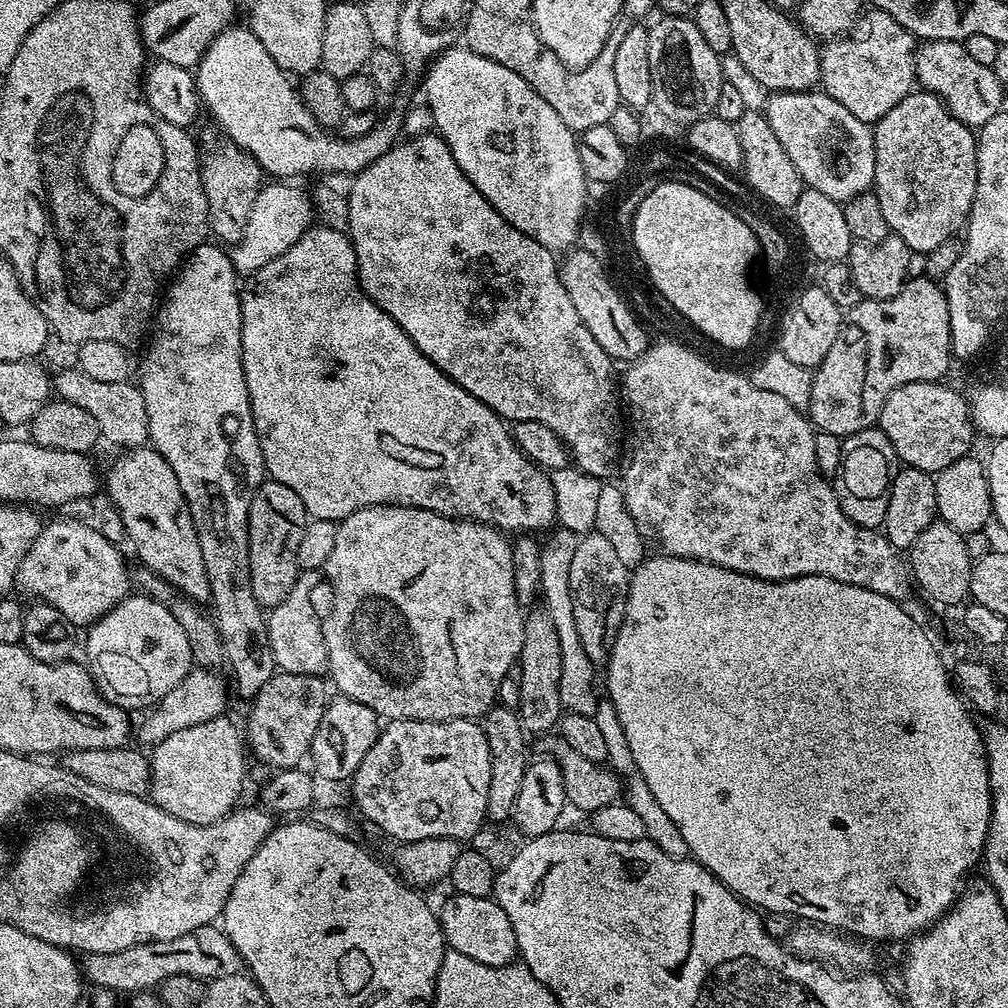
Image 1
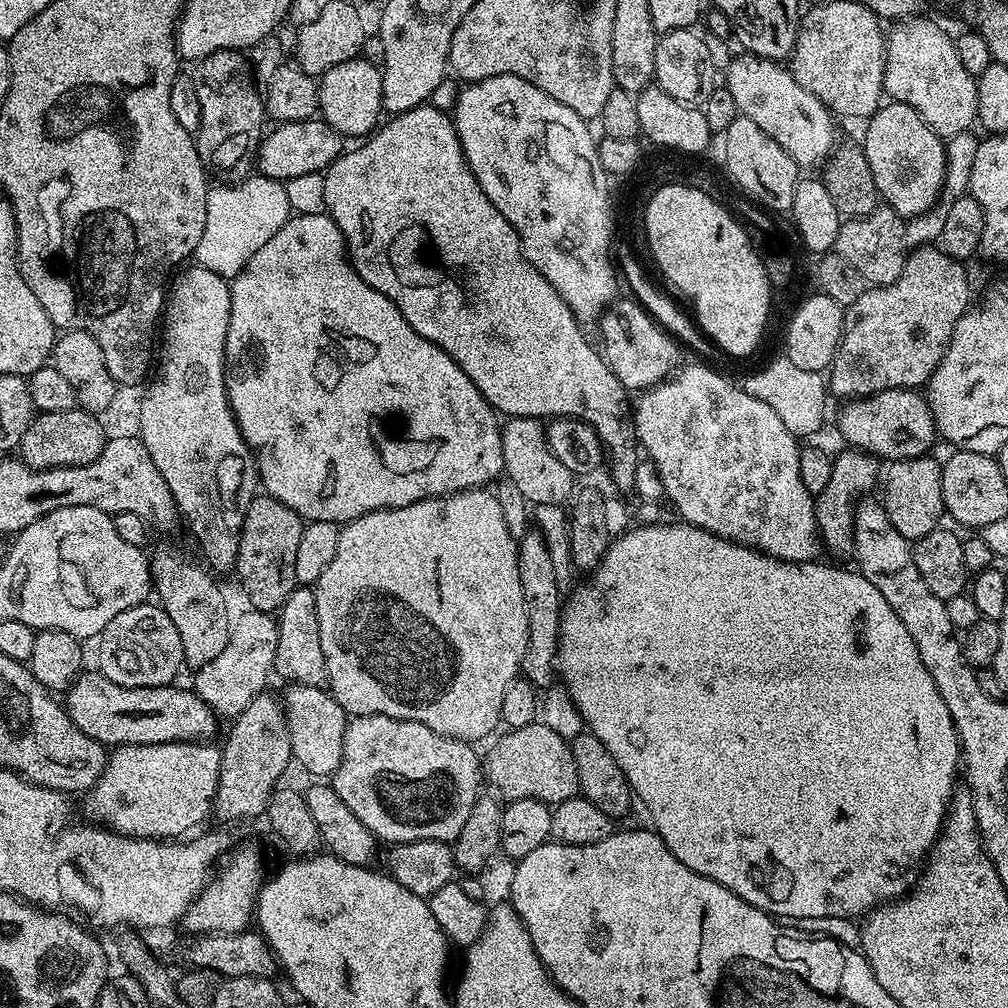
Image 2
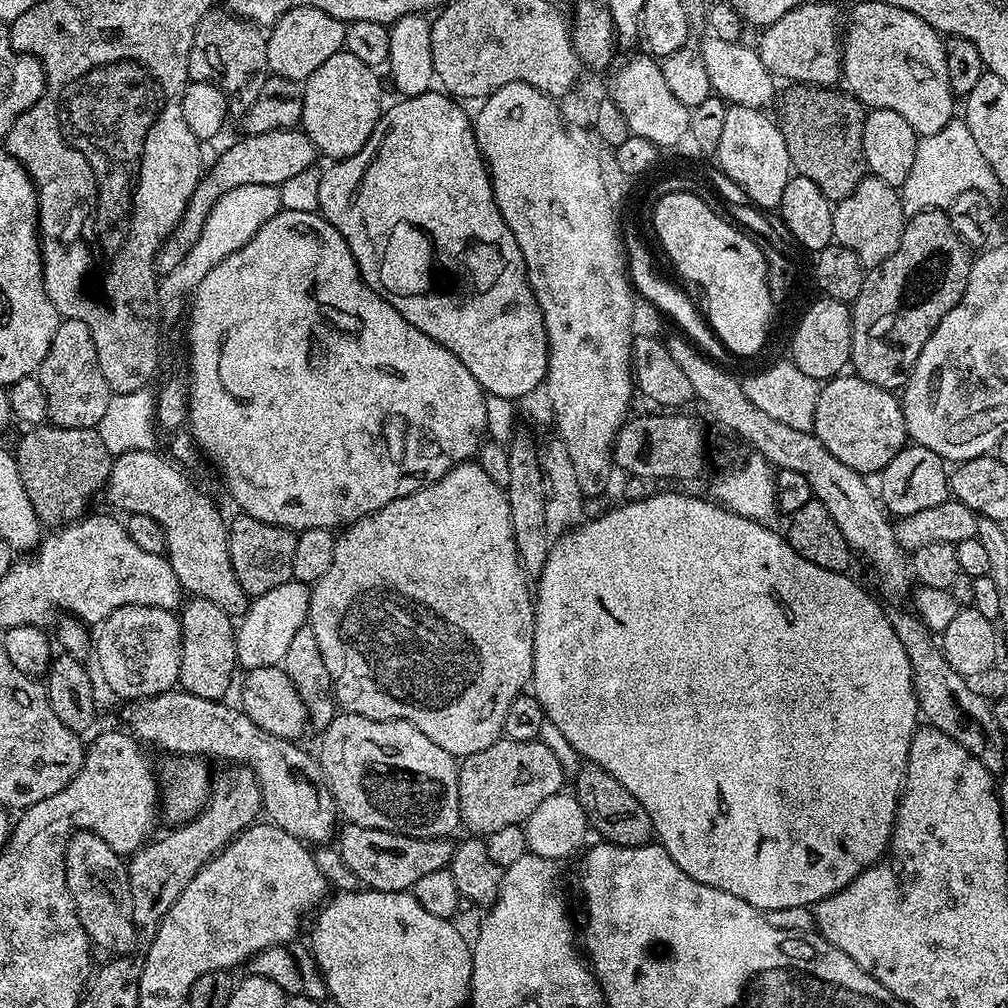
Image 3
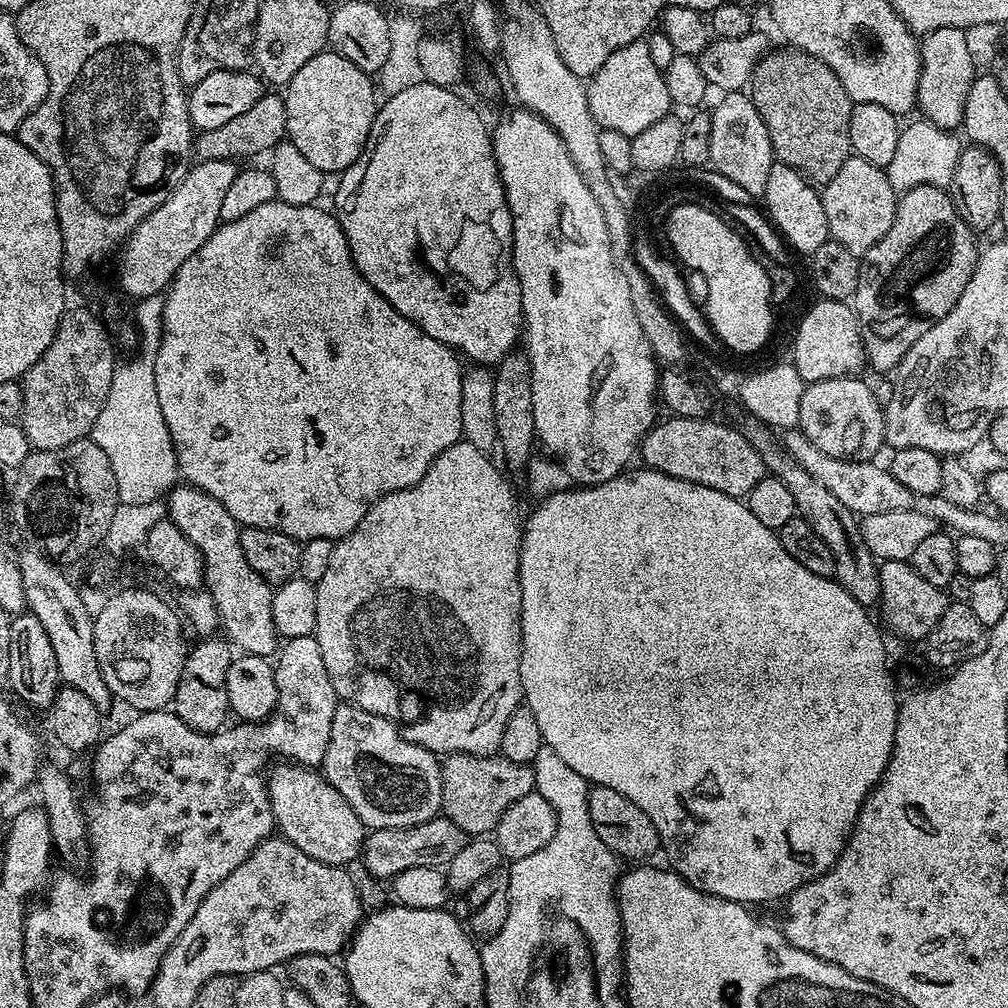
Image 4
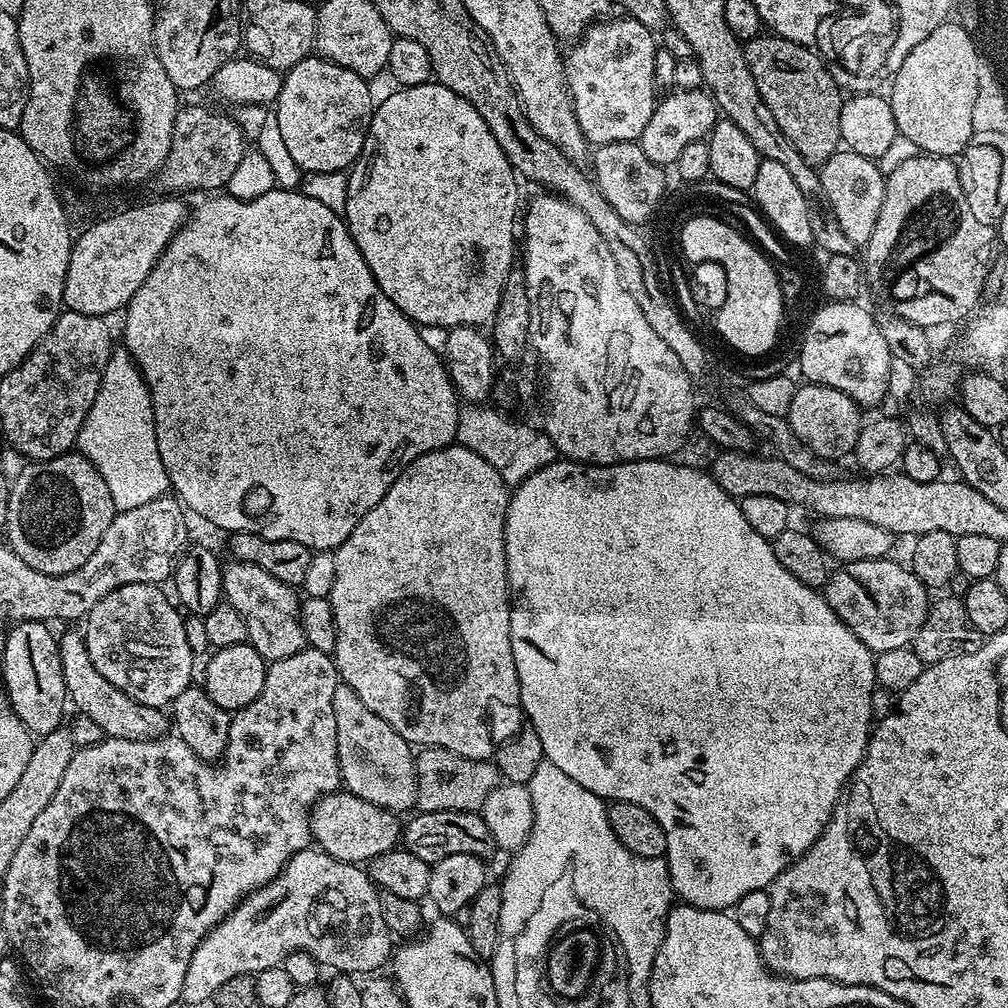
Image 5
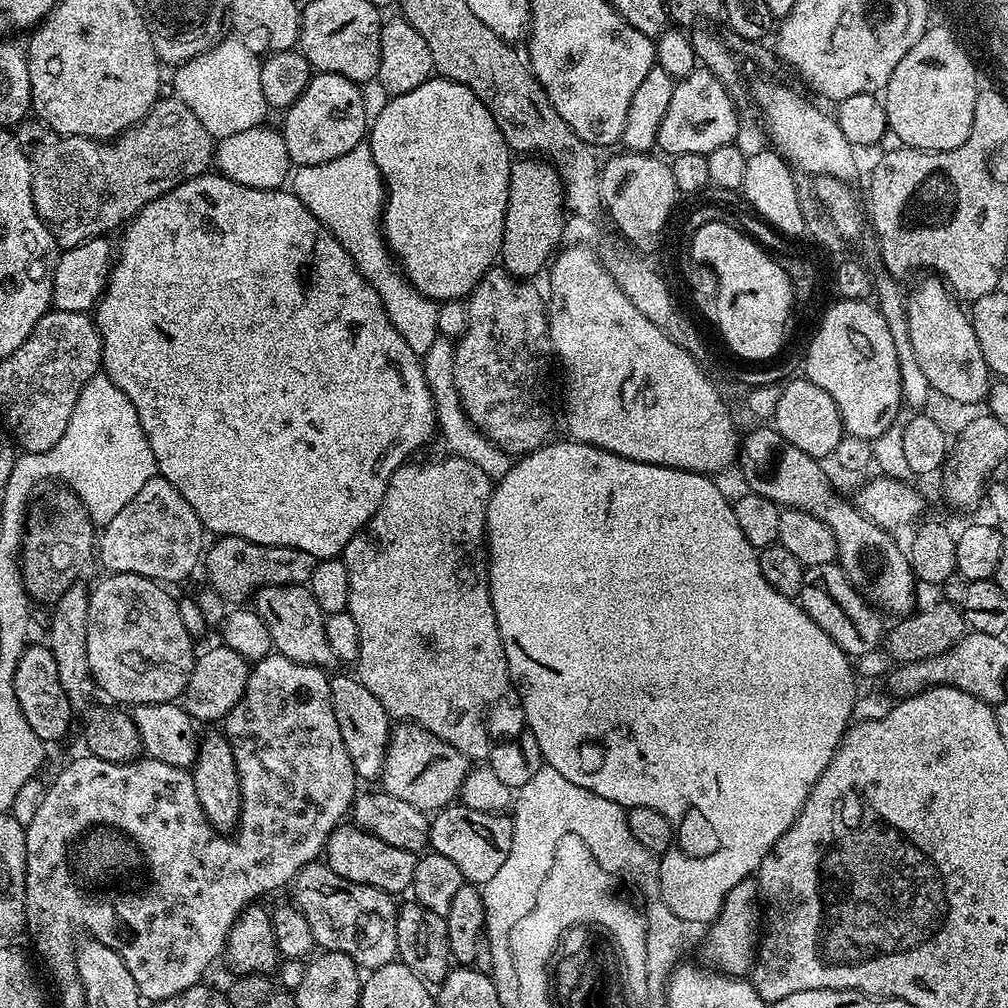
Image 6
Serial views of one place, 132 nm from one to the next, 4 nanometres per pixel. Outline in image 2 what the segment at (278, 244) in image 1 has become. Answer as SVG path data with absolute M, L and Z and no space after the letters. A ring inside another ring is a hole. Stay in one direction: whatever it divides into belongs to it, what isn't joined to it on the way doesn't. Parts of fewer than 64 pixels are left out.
M249 174L242 180L235 182L220 182L209 187L206 198L206 227L202 229L202 239L194 253L194 260L201 268L209 268L219 272L225 278L235 278L243 268L248 265L250 258L282 230L284 223L293 215L290 200L287 197L287 190L281 181L261 176L259 174Z

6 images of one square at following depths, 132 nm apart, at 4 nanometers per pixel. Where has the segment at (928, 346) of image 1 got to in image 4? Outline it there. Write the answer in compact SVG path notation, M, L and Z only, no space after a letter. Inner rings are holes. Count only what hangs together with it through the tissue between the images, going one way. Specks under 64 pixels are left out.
M919 185L897 199L894 226L890 226L886 238L870 246L861 259L858 290L854 297L854 311L864 338L864 355L869 369L872 367L874 371L882 372L878 374L896 370L903 362L903 356L929 325L949 314L975 268L978 255L975 238L977 240L974 230L960 217L956 203L943 187Z

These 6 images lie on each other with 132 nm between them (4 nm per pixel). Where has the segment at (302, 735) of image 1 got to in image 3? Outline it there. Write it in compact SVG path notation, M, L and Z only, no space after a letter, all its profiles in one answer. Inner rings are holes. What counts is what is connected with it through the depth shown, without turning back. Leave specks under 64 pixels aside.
M224 766L217 776L215 773L208 800L197 816L173 827L176 829L162 838L151 839L129 857L127 868L136 930L135 951L143 956L149 953L162 918L197 870L215 857L239 832L257 823L261 812L260 783L252 769L247 766Z

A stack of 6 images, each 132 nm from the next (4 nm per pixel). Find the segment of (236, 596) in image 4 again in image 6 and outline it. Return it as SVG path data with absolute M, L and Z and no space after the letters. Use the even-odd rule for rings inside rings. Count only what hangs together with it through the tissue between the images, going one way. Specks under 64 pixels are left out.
M287 584L261 588L254 597L254 610L262 618L262 622L266 622L273 649L279 655L299 664L313 664L315 668L332 670L332 667L337 667L338 661L334 650L330 648L330 642L326 642L326 616L320 611L318 602L314 602L311 587Z

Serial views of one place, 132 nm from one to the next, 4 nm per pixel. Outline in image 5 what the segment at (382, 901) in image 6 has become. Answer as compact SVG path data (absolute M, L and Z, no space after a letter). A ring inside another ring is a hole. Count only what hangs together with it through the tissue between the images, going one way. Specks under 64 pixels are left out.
M309 846L304 848L298 854L294 854L294 858L290 858L290 862L286 862L286 866L278 873L271 882L266 886L262 886L257 892L251 892L250 895L244 897L237 904L236 909L224 919L220 924L216 924L206 933L200 940L200 945L194 950L194 954L190 958L190 966L186 966L186 982L184 983L183 1003L188 1004L205 1004L211 1001L212 996L218 990L218 986L222 986L222 982L227 982L230 978L238 978L239 976L250 976L255 973L266 970L267 968L275 968L283 965L286 957L292 952L307 952L309 956L316 959L316 963L325 969L333 968L331 971L336 974L357 974L356 972L372 972L375 968L380 968L389 963L390 957L394 952L394 935L386 926L386 921L382 918L381 903L379 901L380 893L375 884L372 883L372 877L359 864L347 864L338 858L334 858L330 854L321 852L319 847Z

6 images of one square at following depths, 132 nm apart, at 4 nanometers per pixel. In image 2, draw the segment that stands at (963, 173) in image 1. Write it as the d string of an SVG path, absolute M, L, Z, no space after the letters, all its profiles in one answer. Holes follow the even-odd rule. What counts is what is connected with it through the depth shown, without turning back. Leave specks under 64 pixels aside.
M895 102L879 107L863 126L862 147L881 201L905 218L923 216L935 209L936 199L945 191L948 168L946 144L942 137L922 119L918 110Z

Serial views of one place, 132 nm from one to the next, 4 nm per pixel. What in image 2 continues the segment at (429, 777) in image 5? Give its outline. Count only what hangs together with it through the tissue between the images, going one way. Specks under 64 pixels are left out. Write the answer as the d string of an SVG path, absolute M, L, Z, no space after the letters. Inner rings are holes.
M542 722L527 724L505 733L489 750L488 757L485 755L482 760L482 772L487 783L489 780L505 801L534 798L543 804L555 806L579 793L578 770L574 766L574 754L569 741L554 734L554 730Z

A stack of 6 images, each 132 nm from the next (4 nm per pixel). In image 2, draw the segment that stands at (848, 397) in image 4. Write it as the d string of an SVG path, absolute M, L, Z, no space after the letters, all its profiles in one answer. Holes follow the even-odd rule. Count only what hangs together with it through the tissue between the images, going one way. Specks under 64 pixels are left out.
M891 388L885 392L875 392L872 396L853 398L843 407L840 412L840 432L848 443L845 445L867 452L881 461L891 462L929 455L933 451L932 443L938 440L931 406L919 391Z

